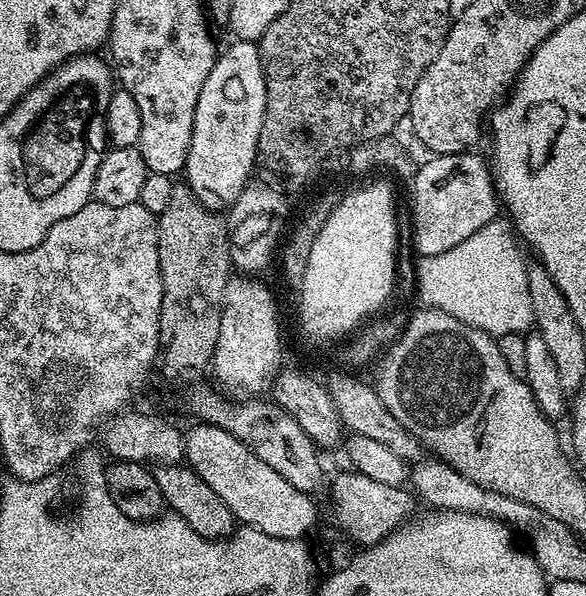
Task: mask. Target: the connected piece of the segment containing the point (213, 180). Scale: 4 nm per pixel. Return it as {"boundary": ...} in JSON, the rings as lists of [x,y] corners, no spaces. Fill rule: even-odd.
{"boundary":[[[240,40],[231,45],[227,52],[225,49],[219,55],[218,61],[212,66],[212,74],[208,74],[204,82],[204,90],[200,90],[200,98],[196,102],[196,118],[192,122],[192,146],[188,146],[184,169],[186,187],[192,190],[192,194],[203,206],[216,213],[229,209],[230,205],[236,202],[236,198],[240,198],[247,184],[251,183],[250,171],[254,168],[254,160],[256,164],[259,159],[260,122],[264,118],[266,105],[264,70],[257,43]]]}

